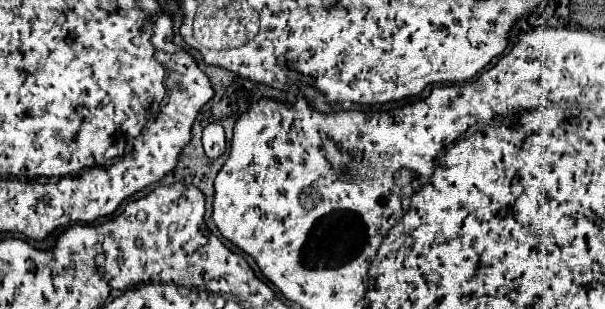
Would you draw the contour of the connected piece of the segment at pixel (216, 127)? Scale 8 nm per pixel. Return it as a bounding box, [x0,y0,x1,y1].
[202,124,226,158]

